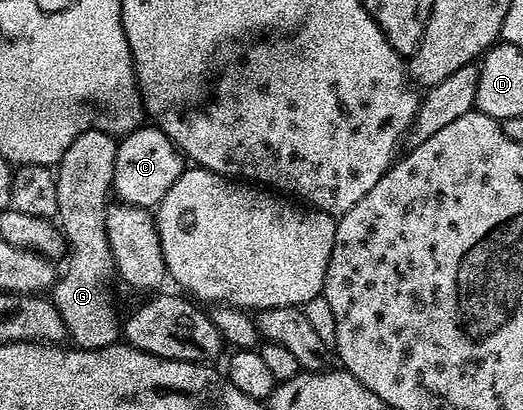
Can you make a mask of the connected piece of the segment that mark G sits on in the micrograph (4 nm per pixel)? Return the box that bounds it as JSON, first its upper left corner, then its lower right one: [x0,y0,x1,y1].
[50,130,121,350]

